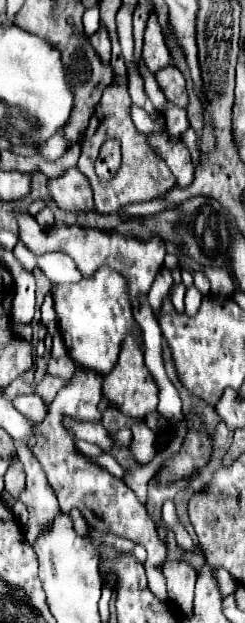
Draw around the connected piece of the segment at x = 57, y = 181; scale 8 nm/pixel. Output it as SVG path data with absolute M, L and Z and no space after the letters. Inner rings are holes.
M65 171L65 175L49 179L49 191L59 209L69 213L87 213L93 209L93 191L89 181L77 171Z

